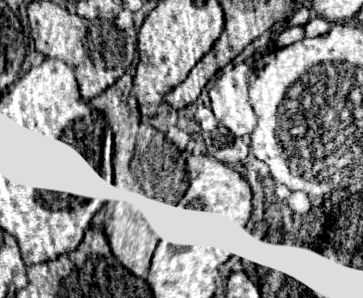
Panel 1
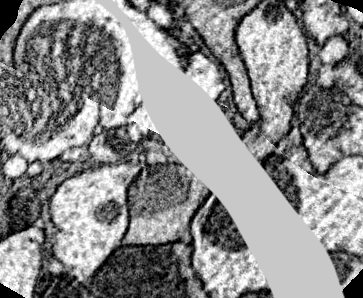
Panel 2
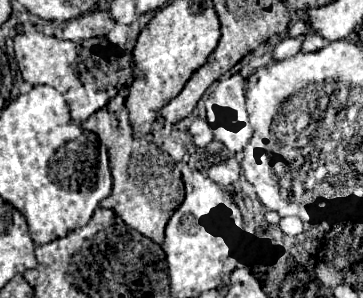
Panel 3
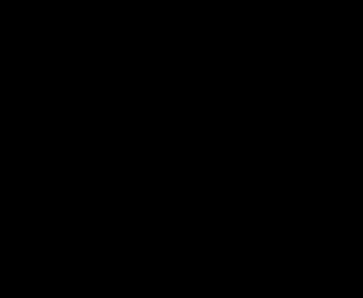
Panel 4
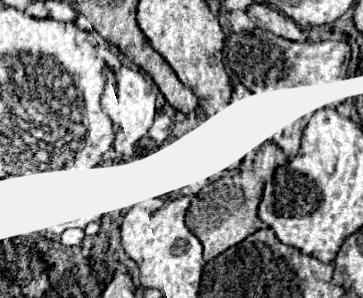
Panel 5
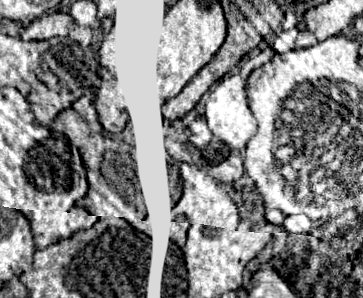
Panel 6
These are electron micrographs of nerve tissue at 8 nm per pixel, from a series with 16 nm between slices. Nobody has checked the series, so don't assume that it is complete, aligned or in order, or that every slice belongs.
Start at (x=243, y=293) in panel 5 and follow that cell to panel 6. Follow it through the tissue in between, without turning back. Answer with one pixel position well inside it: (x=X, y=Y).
(x=111, y=266)

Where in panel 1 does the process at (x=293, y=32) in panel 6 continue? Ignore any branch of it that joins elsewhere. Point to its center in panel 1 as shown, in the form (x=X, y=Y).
(x=291, y=35)

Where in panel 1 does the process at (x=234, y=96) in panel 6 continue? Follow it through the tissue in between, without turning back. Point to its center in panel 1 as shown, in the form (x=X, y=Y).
(x=229, y=103)

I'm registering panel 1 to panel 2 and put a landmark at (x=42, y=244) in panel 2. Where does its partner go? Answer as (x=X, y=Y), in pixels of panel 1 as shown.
(x=226, y=288)

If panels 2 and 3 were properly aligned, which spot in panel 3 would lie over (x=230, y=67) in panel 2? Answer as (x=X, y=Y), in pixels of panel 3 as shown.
(x=208, y=78)

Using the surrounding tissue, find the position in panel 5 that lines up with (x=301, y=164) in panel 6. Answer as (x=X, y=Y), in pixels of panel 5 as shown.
(x=61, y=139)

